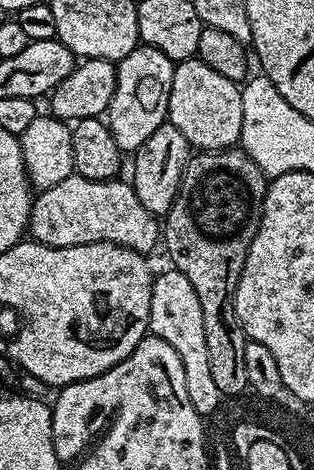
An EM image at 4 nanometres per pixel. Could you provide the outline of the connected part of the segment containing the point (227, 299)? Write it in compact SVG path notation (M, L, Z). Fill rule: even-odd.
M241 149L198 151L191 154L189 161L186 162L186 168L182 171L182 180L176 193L176 201L170 212L164 217L164 247L166 243L166 251L170 254L171 261L174 262L171 263L173 270L184 273L184 277L188 277L188 282L192 284L192 289L196 289L196 297L200 297L200 309L204 309L204 337L208 341L208 362L212 365L212 378L216 380L216 389L220 389L220 393L224 397L238 395L241 391L247 390L248 373L244 362L244 345L248 340L234 317L234 294L236 293L236 285L240 281L240 273L244 269L244 261L248 257L248 249L252 245L252 237L258 232L258 223L262 219L262 206L264 205L267 186L267 175L258 168L256 161L252 161L252 157L246 155L245 151Z

